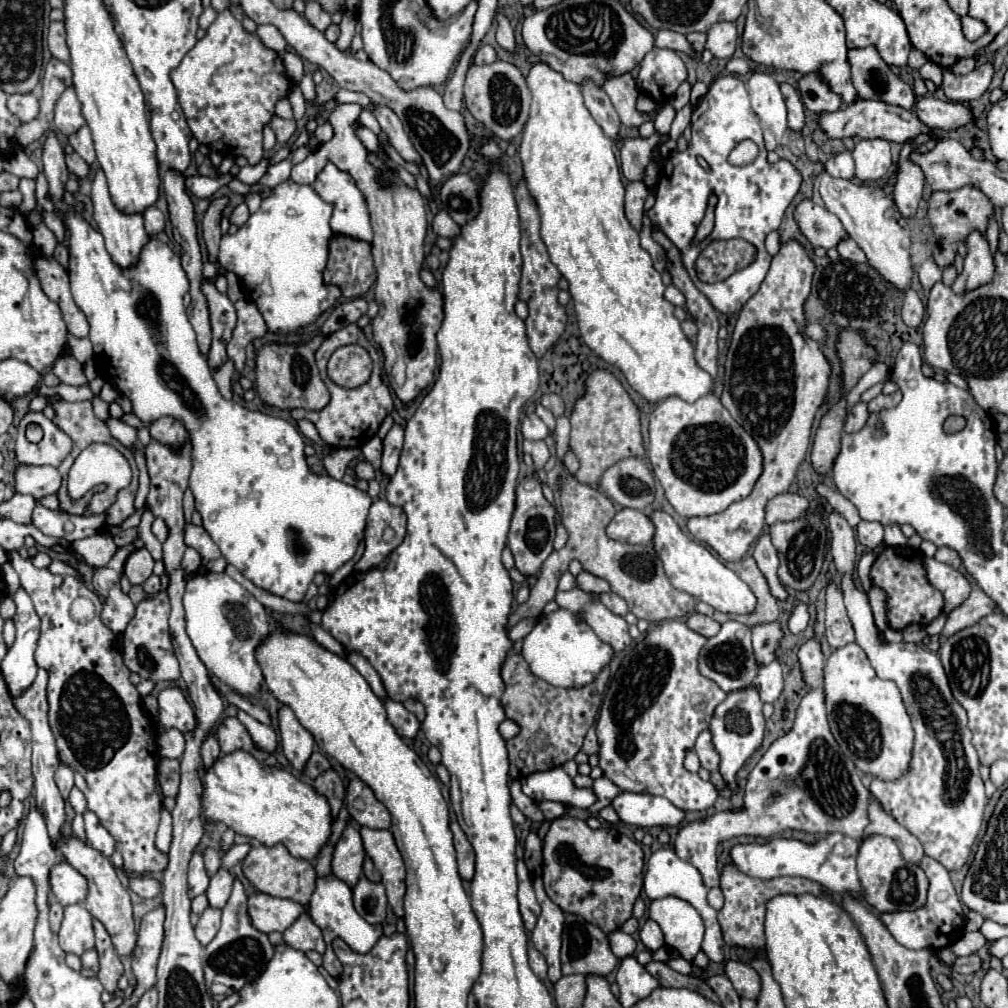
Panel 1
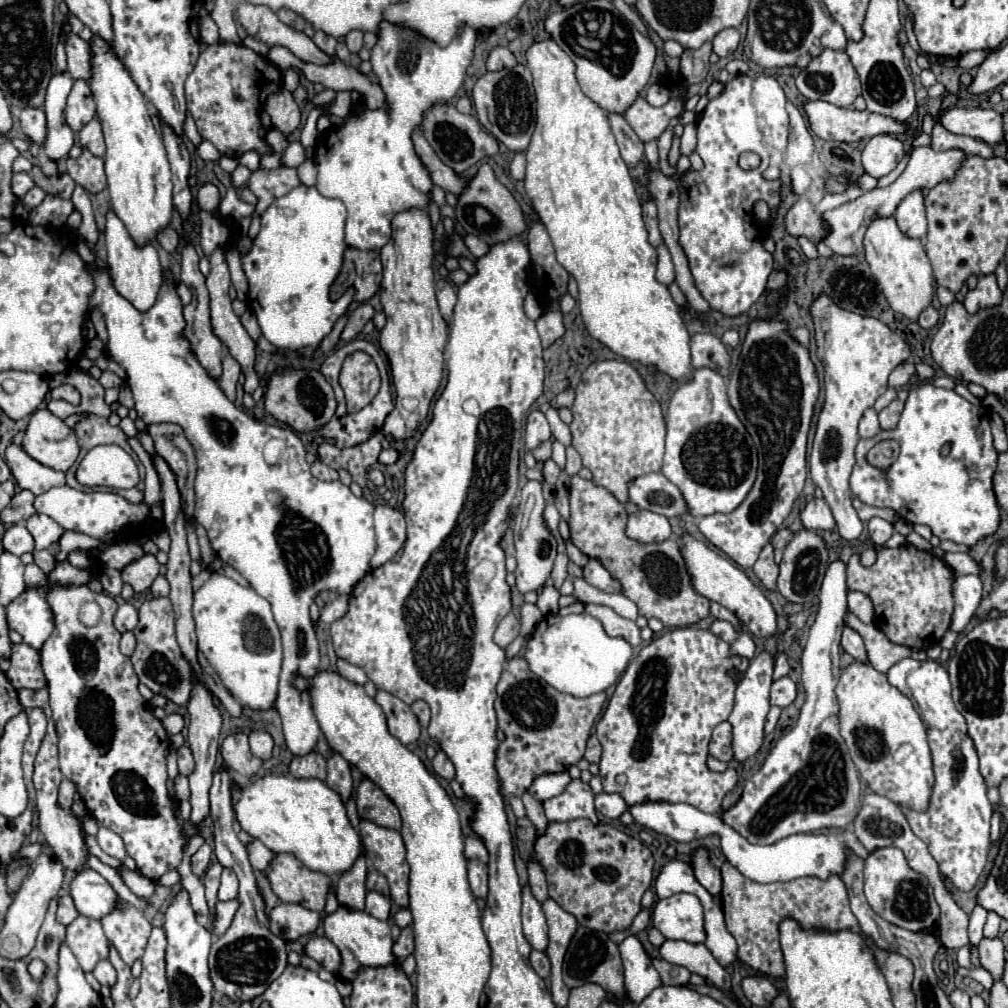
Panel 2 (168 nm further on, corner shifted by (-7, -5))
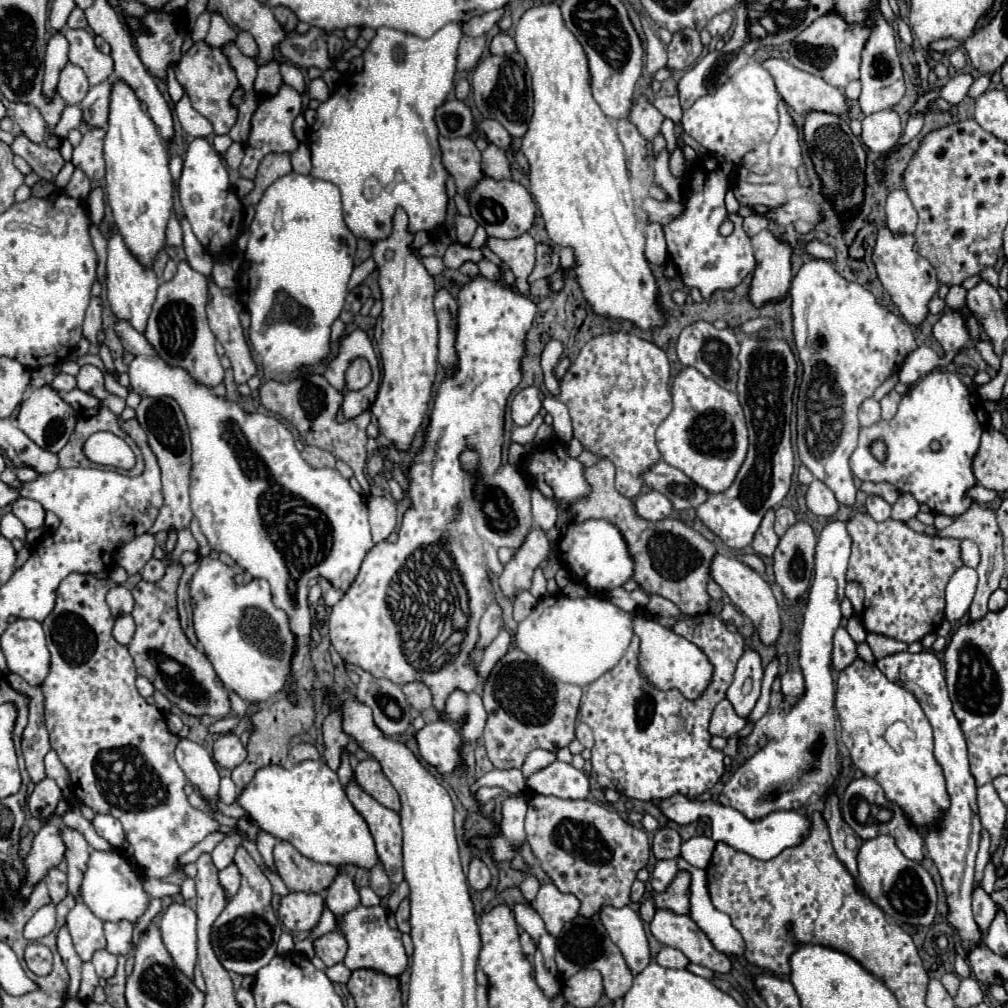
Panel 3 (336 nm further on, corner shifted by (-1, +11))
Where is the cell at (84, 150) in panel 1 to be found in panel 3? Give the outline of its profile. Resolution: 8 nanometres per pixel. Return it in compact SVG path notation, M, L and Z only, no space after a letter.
M103 82L97 86L91 86L83 102L79 104L83 112L83 120L93 128L105 128L109 118L109 94L111 94L111 82Z

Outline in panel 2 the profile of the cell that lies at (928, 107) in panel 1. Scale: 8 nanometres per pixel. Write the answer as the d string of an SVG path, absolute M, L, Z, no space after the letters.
M953 106L941 114L941 124L953 134L973 136L987 142L989 146L999 144L1005 138L1003 116L991 108L965 110L965 108Z

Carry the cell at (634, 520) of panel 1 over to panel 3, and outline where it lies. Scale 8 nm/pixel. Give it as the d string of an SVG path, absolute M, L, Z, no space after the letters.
M655 490L645 492L645 494L639 494L633 500L633 506L635 506L635 510L637 510L637 514L641 518L651 520L651 522L665 520L673 512L671 502L661 492L655 492Z

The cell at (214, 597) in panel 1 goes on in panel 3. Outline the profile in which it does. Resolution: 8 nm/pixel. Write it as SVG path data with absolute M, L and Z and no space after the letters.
M201 558L197 572L191 580L191 606L193 606L193 628L207 654L209 662L213 664L217 676L223 684L237 692L247 702L263 702L275 696L287 684L287 672L291 666L291 654L295 646L295 636L287 626L287 616L283 610L275 608L271 602L269 584L251 580L249 584L237 584L235 574L239 574L239 566L227 566L221 560Z

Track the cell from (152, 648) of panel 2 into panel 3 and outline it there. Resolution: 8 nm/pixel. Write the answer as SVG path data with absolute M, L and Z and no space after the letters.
M169 564L165 576L159 582L139 582L133 588L135 608L131 612L135 620L135 636L131 640L129 654L133 656L137 674L145 676L159 692L163 692L175 706L179 706L183 712L191 716L215 716L223 718L229 714L229 690L215 674L211 662L203 652L199 652L195 646L189 644L185 638L179 616L177 616L177 582L181 578L183 566L181 564Z

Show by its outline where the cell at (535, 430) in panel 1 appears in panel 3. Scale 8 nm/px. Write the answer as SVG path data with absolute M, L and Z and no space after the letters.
M529 386L521 392L511 402L511 416L517 426L527 426L541 410L541 398L539 398L539 388Z

